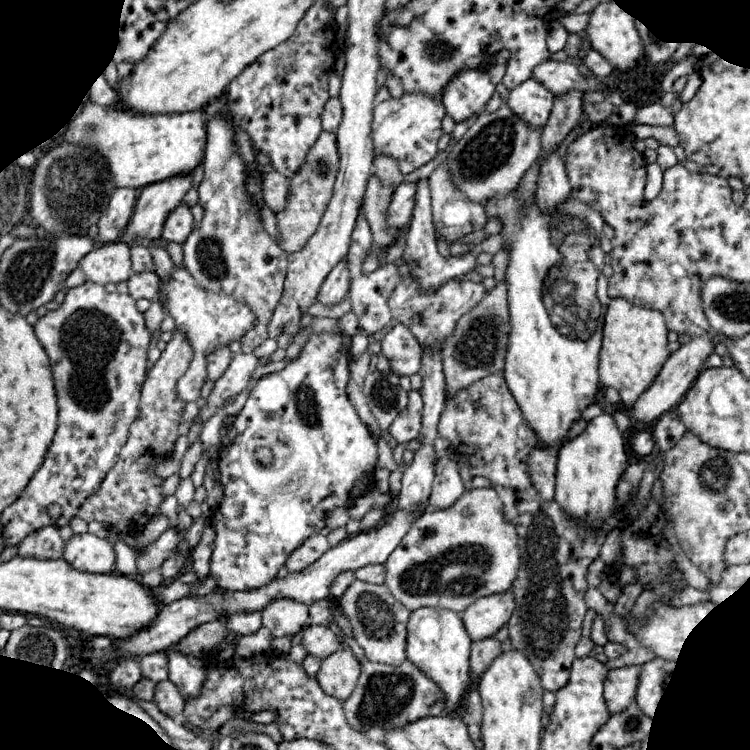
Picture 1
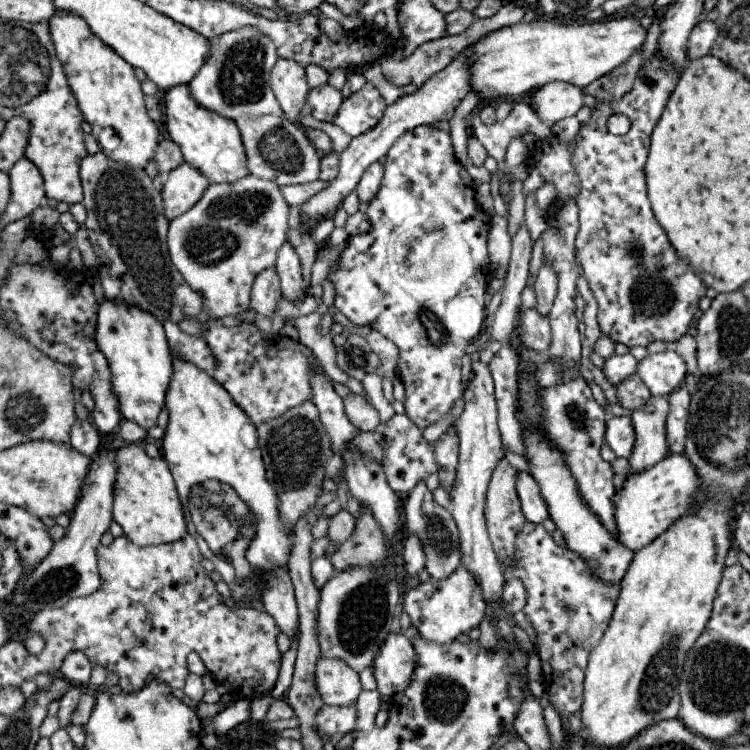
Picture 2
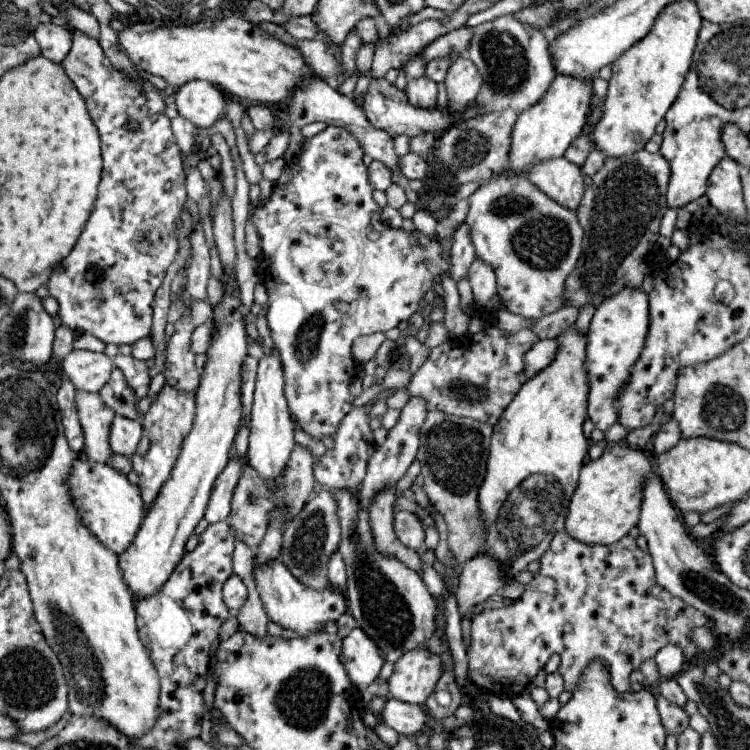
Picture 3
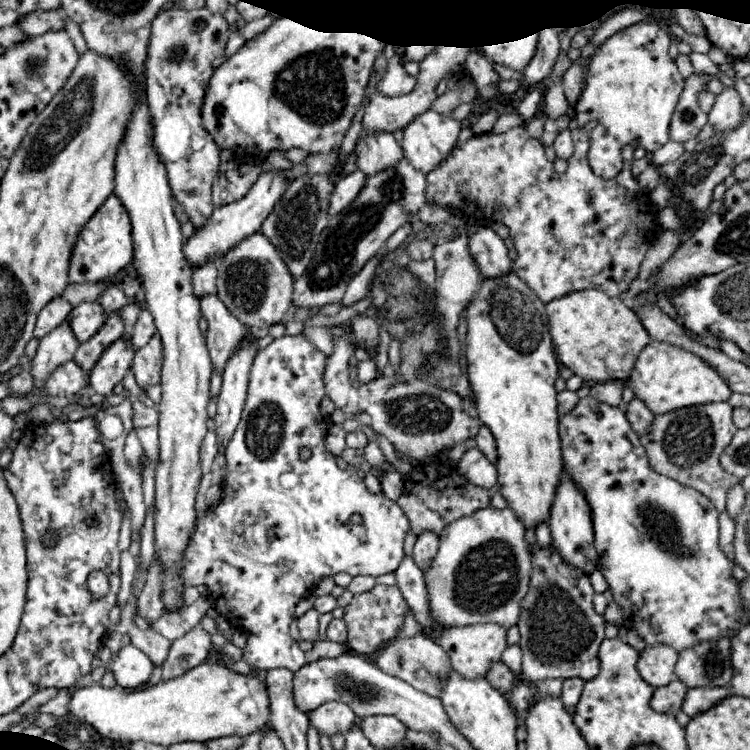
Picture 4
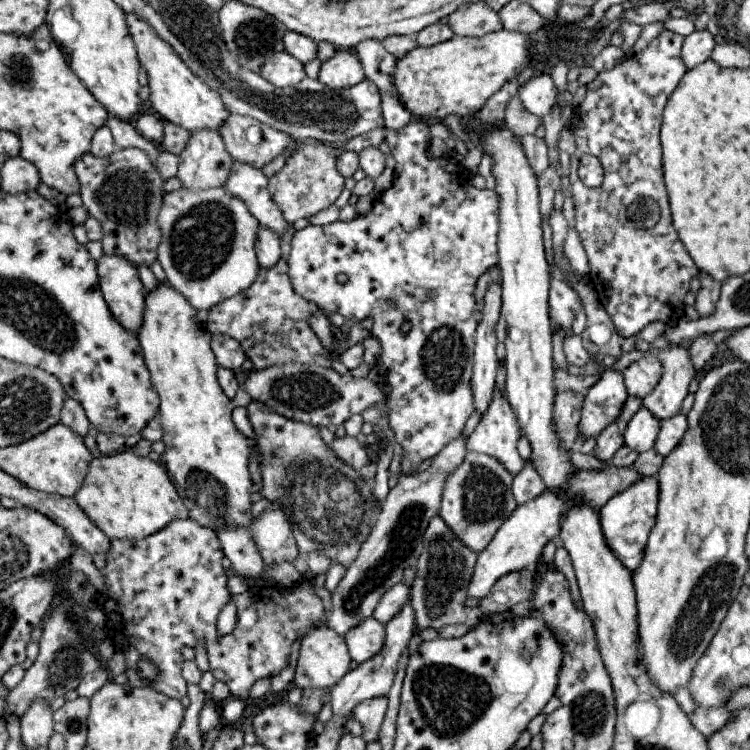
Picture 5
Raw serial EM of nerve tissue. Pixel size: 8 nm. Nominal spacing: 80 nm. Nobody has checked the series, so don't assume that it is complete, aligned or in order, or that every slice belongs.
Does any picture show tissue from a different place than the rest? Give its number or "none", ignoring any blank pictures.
none

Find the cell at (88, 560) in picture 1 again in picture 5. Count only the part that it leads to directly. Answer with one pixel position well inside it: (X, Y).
(538, 95)

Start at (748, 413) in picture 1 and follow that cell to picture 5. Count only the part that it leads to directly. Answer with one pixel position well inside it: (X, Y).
(55, 462)

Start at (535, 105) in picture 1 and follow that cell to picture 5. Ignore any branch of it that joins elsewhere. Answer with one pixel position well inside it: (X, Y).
(323, 659)

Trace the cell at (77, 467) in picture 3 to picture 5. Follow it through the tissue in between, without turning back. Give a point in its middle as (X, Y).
(625, 520)

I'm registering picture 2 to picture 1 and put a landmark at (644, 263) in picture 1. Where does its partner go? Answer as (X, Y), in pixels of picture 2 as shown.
(171, 583)

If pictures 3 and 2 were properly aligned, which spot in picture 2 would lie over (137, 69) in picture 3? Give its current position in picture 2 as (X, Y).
(612, 69)

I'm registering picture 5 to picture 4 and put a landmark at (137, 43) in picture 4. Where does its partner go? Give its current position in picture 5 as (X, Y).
(628, 716)

